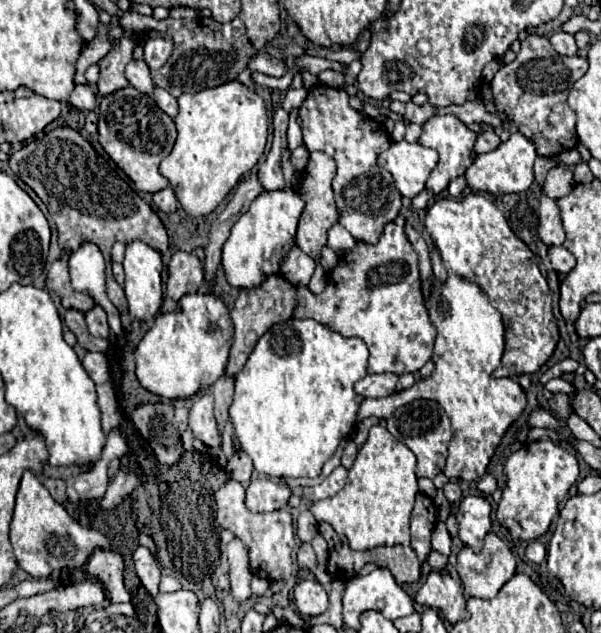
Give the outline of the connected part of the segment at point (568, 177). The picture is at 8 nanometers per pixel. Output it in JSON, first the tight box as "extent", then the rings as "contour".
{"extent":[543,164,573,200],"contour":[[[559,164],[555,168],[549,170],[547,178],[545,178],[545,184],[543,184],[543,192],[557,200],[561,196],[567,196],[569,192],[573,190],[573,170],[565,164]]]}

